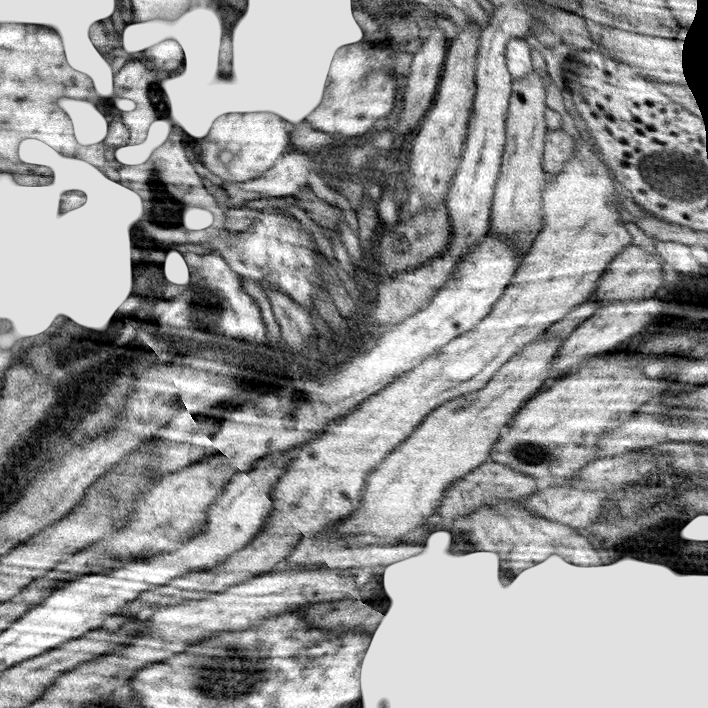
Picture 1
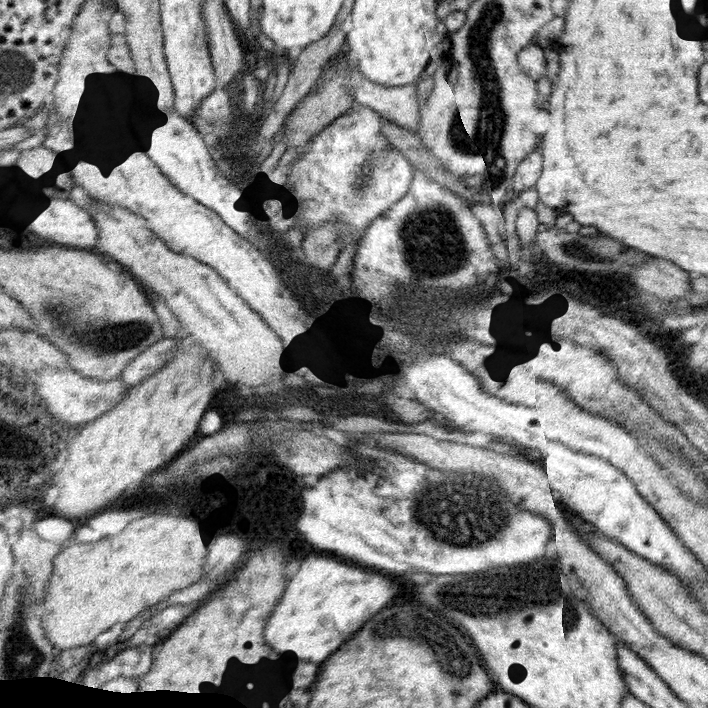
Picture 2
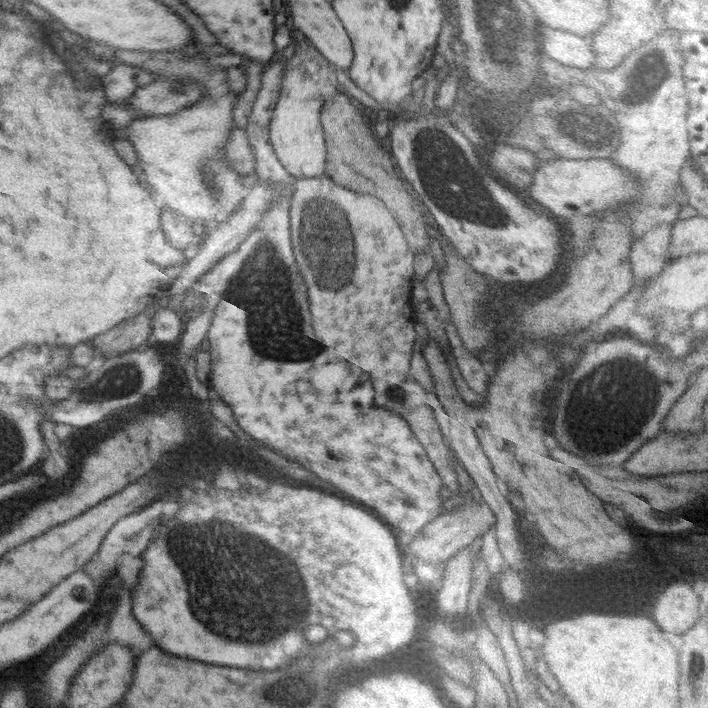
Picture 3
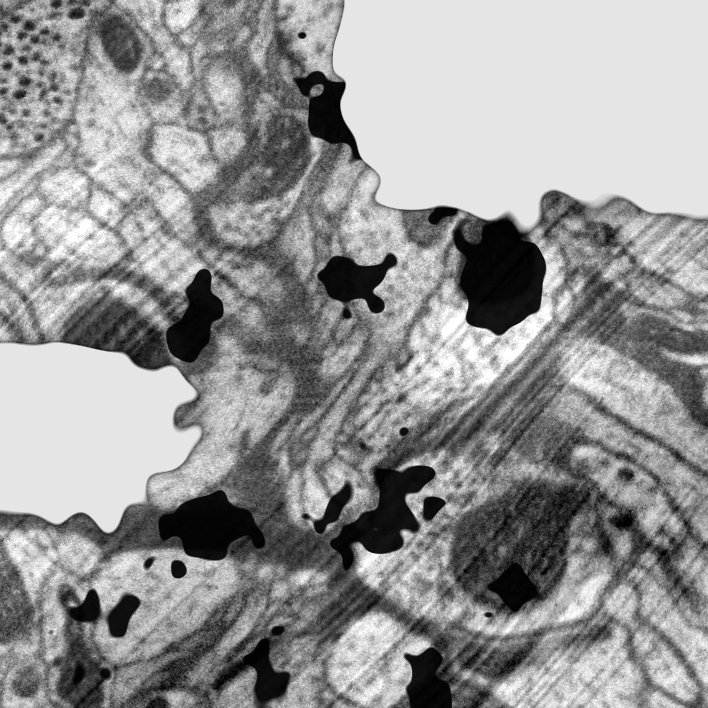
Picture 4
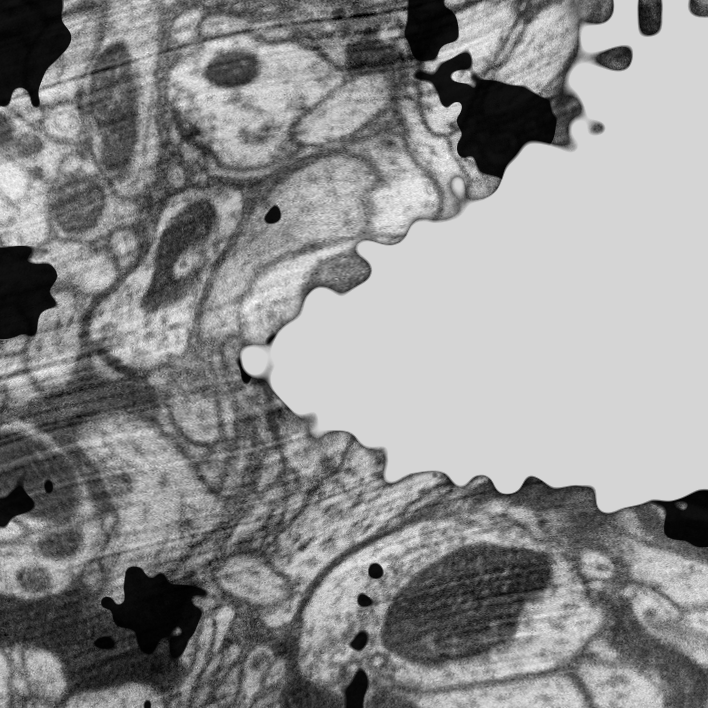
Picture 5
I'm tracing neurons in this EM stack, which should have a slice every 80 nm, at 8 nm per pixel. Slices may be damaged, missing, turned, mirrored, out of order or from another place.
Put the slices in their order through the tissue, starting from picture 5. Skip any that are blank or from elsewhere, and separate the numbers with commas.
5, 3, 4, 2, 1

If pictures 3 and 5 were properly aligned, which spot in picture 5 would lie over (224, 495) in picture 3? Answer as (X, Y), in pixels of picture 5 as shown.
(466, 530)

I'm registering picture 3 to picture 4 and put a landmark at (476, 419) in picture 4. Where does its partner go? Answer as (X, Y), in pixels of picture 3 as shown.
(279, 469)

